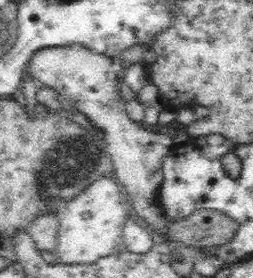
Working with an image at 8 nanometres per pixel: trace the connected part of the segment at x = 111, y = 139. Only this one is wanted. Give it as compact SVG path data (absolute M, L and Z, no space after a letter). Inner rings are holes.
M76 44L64 47L42 47L42 49L36 49L30 55L29 62L25 67L25 74L39 79L45 87L54 89L56 93L59 93L59 97L64 97L76 111L86 115L92 127L98 130L102 136L104 147L113 161L113 177L125 191L131 203L132 213L142 217L148 223L148 229L152 231L156 239L168 243L171 247L178 247L174 244L178 243L179 239L175 239L169 232L176 219L173 219L167 213L167 209L165 209L161 200L161 187L165 180L163 163L164 158L169 155L170 150L174 147L172 137L144 129L140 126L140 123L130 119L130 115L126 112L124 106L126 101L120 96L121 80L118 78L117 69L112 59L98 55Z

